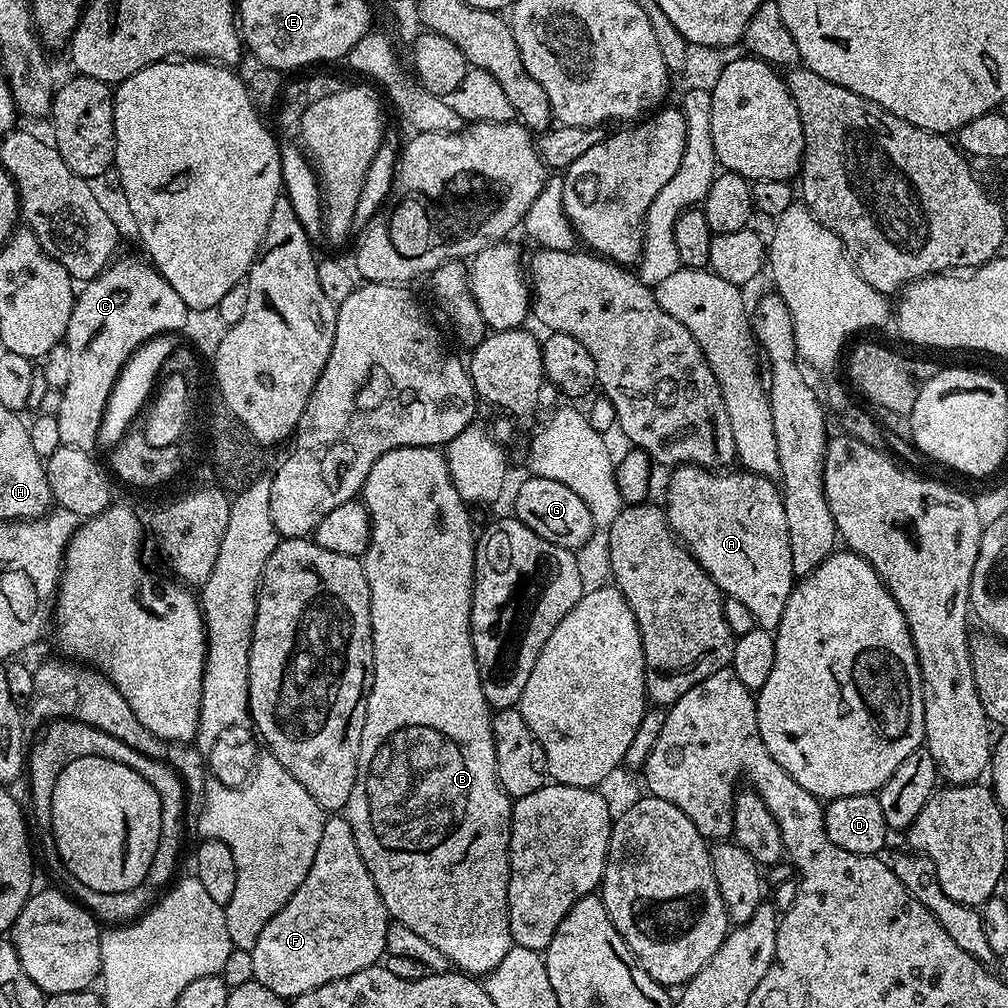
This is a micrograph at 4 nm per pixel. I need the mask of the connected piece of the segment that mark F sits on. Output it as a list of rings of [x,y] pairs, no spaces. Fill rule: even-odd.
[[[329,815],[322,826],[322,838],[318,842],[318,851],[314,853],[314,862],[310,862],[310,874],[306,874],[302,886],[294,890],[290,902],[266,922],[262,934],[258,934],[258,942],[254,942],[250,950],[254,962],[252,978],[266,986],[266,990],[274,990],[274,994],[295,998],[318,986],[326,986],[326,982],[379,965],[386,952],[389,923],[390,917],[378,894],[378,886],[374,886],[370,870],[366,870],[366,862],[362,862],[362,854],[358,854],[358,842],[354,842],[350,822],[343,815]]]

